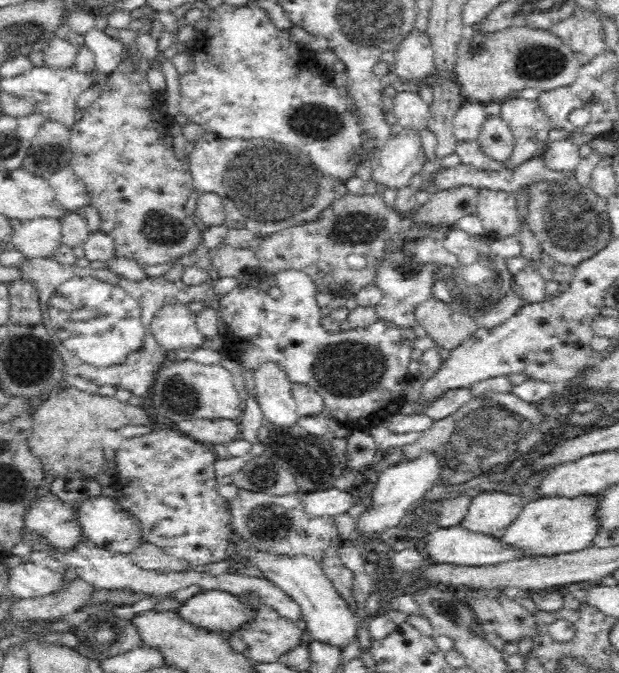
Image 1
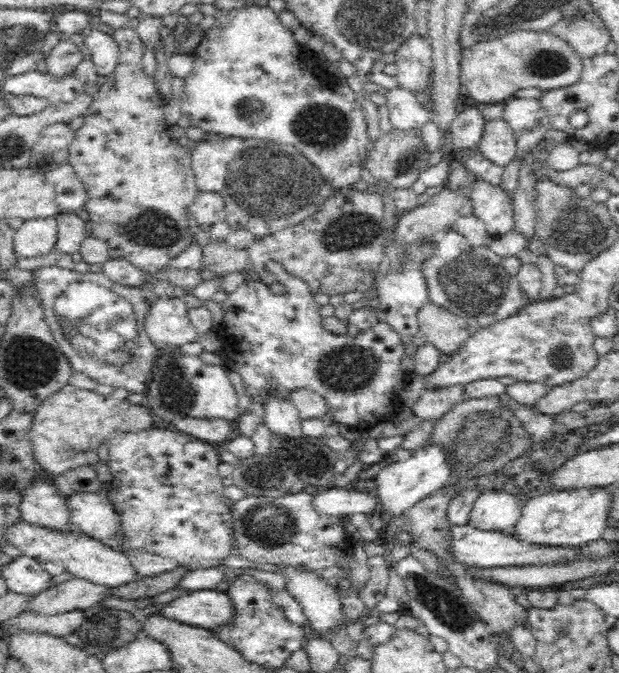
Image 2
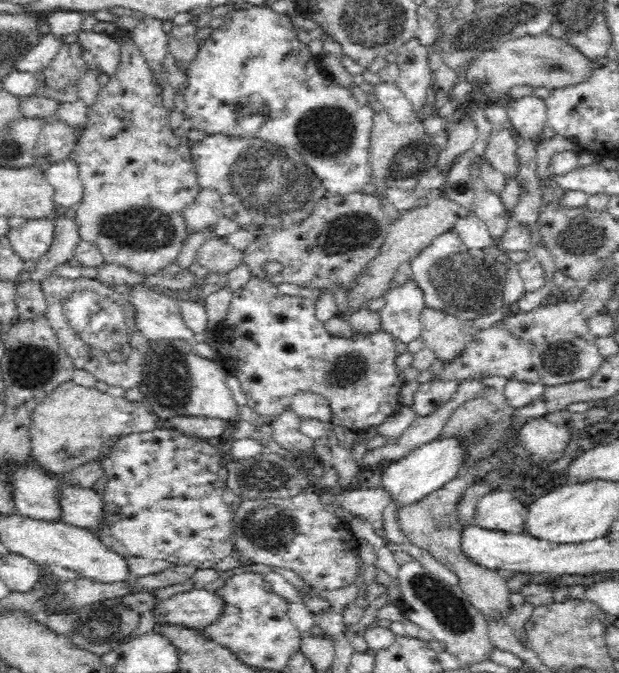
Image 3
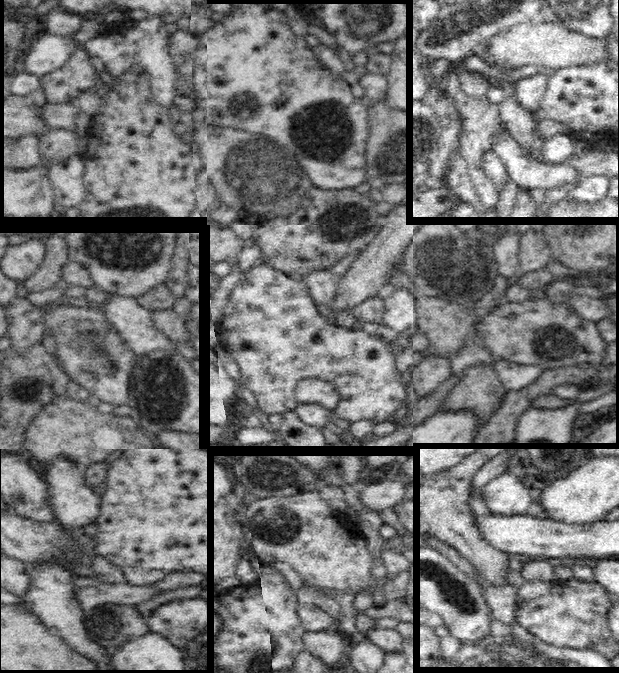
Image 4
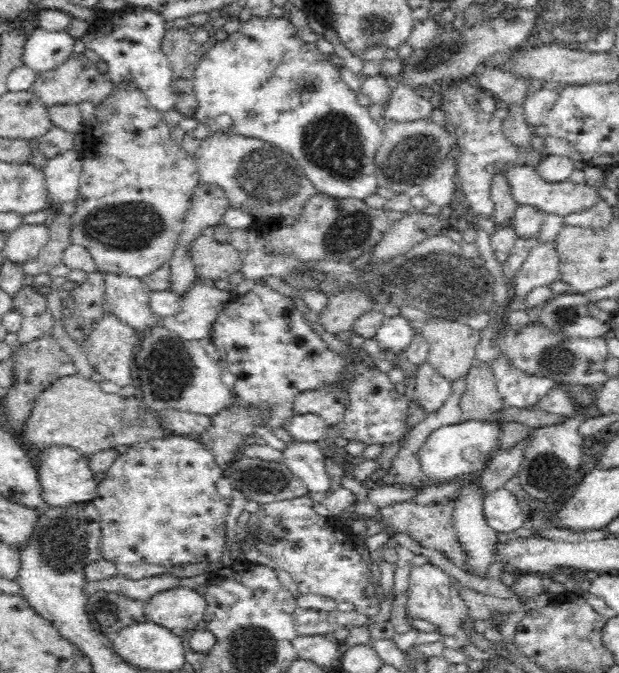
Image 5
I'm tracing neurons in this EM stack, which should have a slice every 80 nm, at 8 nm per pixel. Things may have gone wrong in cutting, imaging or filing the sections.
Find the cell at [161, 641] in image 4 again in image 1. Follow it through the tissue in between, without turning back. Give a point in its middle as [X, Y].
[125, 667]

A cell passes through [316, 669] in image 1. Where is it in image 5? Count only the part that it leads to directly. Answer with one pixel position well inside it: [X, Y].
[322, 651]

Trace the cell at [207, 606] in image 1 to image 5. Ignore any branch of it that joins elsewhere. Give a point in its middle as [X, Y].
[179, 610]

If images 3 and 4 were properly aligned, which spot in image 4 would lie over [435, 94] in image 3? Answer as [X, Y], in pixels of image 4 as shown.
[432, 76]

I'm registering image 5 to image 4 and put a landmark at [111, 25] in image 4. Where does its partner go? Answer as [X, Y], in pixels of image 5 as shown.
[107, 22]

